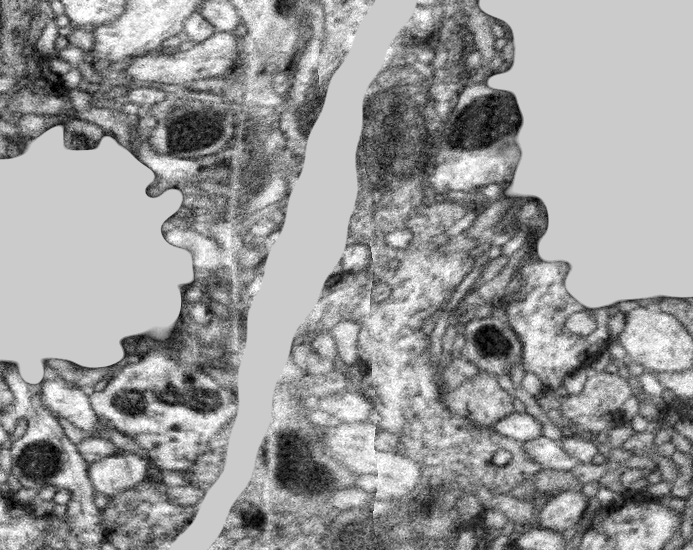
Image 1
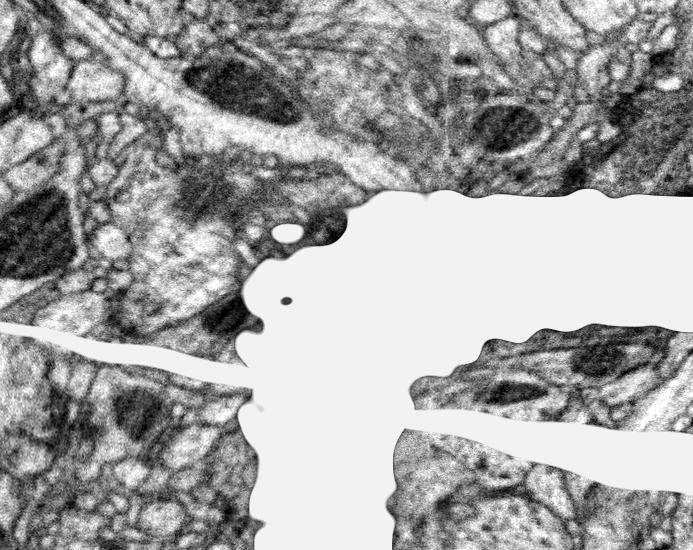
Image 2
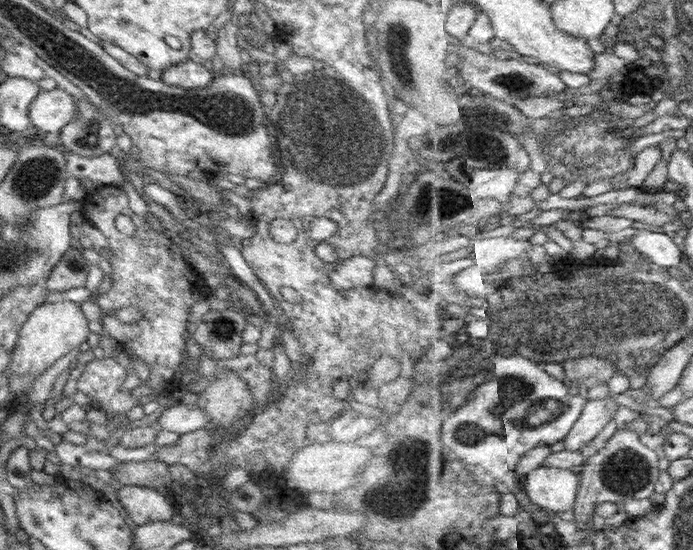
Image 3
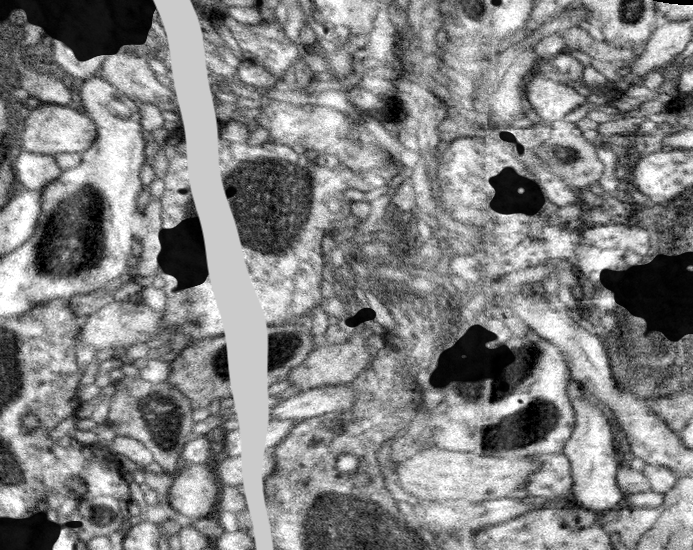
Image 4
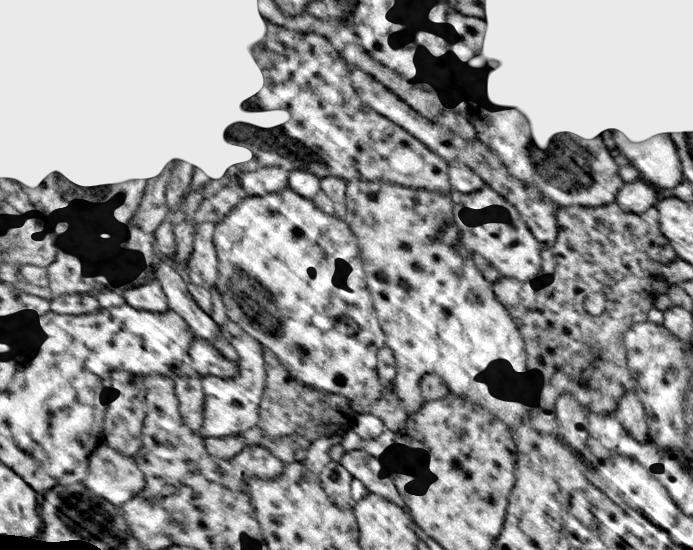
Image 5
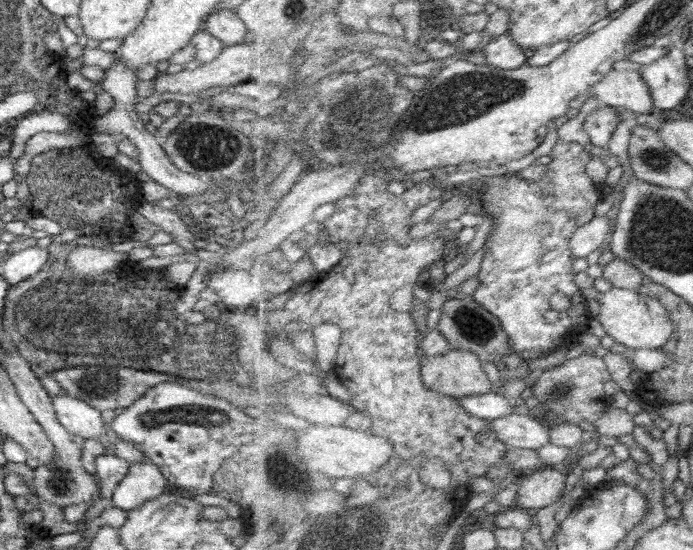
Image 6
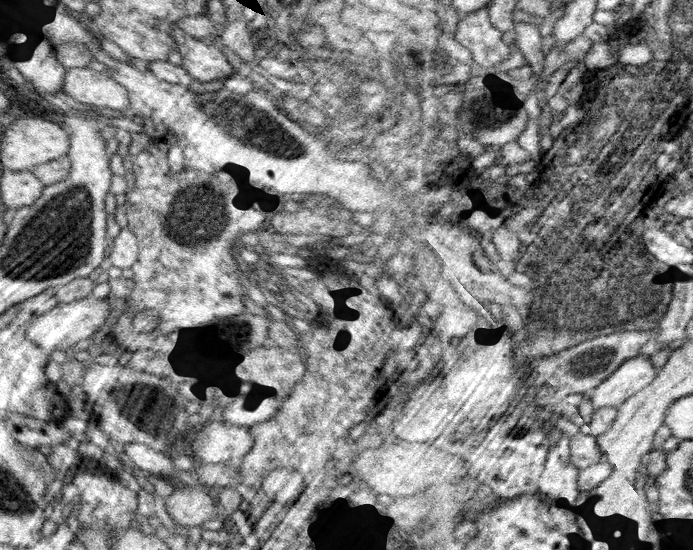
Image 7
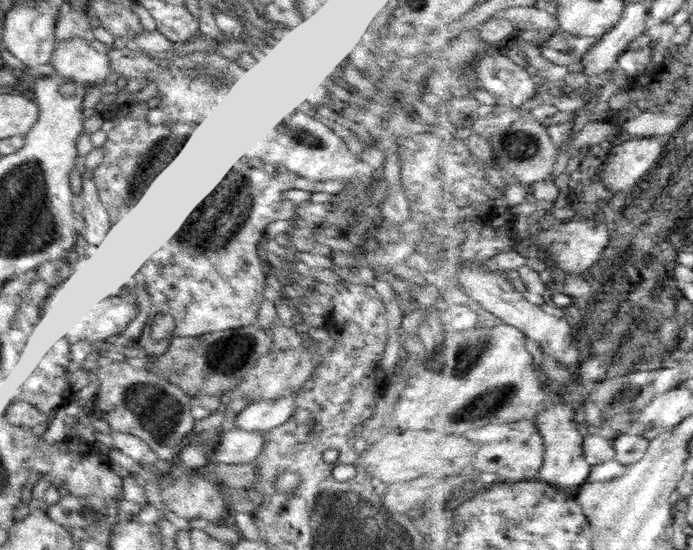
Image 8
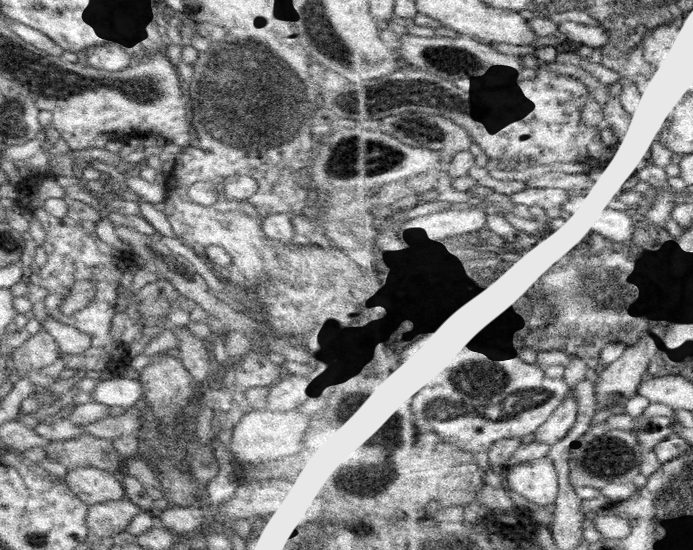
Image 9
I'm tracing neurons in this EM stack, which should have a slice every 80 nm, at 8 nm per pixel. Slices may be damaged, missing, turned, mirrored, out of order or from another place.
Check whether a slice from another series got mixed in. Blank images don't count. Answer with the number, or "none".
5

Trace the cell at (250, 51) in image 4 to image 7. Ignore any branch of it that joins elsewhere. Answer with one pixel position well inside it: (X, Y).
(203, 62)

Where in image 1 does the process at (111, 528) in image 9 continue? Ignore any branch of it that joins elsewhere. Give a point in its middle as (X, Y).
(550, 544)

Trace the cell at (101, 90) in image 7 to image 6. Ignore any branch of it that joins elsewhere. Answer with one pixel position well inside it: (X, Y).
(626, 89)

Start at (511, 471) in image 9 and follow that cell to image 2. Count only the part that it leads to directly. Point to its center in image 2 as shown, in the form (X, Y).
(547, 483)

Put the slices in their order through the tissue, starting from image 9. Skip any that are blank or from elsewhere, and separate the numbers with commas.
9, 3, 1, 6, 2, 7, 8, 4

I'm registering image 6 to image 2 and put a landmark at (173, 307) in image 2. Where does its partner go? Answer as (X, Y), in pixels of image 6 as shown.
(529, 316)

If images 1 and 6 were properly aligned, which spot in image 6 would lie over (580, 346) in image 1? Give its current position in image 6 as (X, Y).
(561, 326)

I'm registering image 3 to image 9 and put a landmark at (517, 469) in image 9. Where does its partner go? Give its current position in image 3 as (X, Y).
(536, 479)

